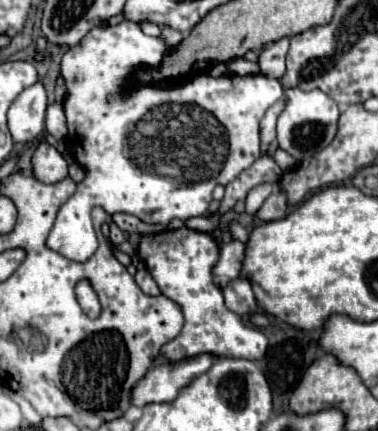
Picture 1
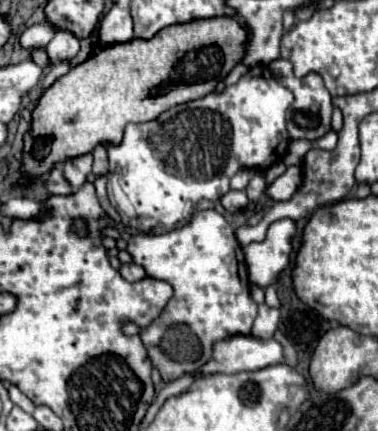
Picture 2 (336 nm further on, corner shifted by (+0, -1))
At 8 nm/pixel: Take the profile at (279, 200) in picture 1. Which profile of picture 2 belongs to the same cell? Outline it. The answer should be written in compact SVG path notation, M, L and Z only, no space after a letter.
M283 218L269 226L267 236L259 244L243 248L251 284L267 288L279 280L279 274L291 264L293 236L297 234L295 220Z

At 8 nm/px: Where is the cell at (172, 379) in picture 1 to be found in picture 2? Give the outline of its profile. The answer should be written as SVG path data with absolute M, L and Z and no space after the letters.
M235 336L215 344L215 358L211 358L211 362L207 362L207 366L203 366L201 372L253 372L283 362L283 346L275 338L263 340L255 336Z

